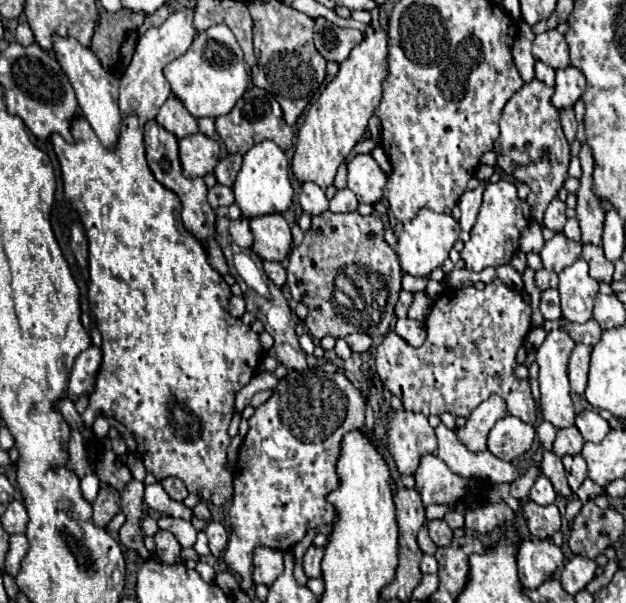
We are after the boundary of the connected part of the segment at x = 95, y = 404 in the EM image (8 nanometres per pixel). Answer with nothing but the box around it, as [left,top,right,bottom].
[52,114,262,506]

